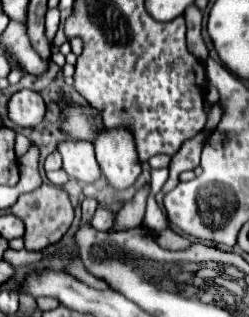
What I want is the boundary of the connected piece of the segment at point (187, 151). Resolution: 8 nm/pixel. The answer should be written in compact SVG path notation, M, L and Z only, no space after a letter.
M198 134L196 138L190 138L186 144L182 144L180 150L172 156L170 176L168 176L166 184L162 186L164 194L168 194L170 190L174 190L174 186L180 182L178 180L180 172L194 170L200 164L202 146L204 146L204 138L202 138L202 134Z

